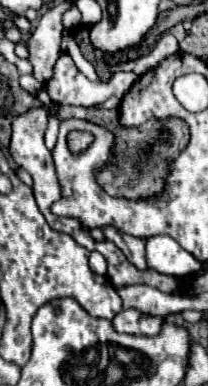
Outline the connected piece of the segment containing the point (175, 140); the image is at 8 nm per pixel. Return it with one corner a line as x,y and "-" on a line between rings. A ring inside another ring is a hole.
57,106
57,116
61,120
83,118
83,120
99,124
99,126
103,126
115,134
115,138
117,138
117,162
99,172
99,184
103,186
103,190
107,194
117,196
117,198
127,198
127,200
147,200
147,198
161,196
165,182
167,182
167,176
169,176
169,170
171,170
173,158
179,156
179,152
189,142
189,126
185,126
185,122
181,122
181,118
165,118
165,120
151,118
141,126
127,128
127,126
121,126
117,110
97,110
97,108
83,108
83,106
-
163,128
171,132
169,144
157,142
157,132
-
147,142
153,146
153,150
149,152
147,158
141,160
139,150

